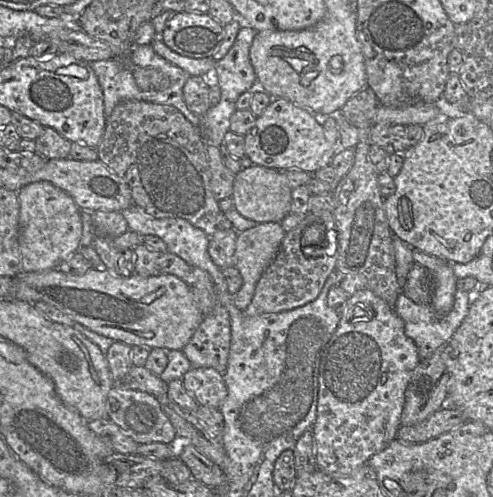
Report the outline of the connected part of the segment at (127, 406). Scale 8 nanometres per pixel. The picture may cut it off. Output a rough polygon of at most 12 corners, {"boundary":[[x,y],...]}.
{"boundary":[[116,384],[107,417],[139,445],[179,440],[159,401]]}

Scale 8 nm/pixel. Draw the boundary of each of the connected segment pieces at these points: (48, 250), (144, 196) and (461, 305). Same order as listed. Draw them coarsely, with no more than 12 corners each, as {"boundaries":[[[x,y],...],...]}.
{"boundaries":[[[48,181],[22,187],[22,272],[81,247],[81,209]],[[123,100],[98,157],[155,218],[233,228],[206,142],[174,106]],[[457,290],[440,318],[431,304],[403,291],[395,311],[420,360],[451,339],[468,314],[474,293]]]}

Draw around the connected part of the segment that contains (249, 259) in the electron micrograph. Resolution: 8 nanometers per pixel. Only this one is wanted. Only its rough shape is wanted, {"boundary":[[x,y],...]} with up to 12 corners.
{"boundary":[[279,222],[239,232],[234,266],[243,284],[234,302],[244,311],[276,256]]}

